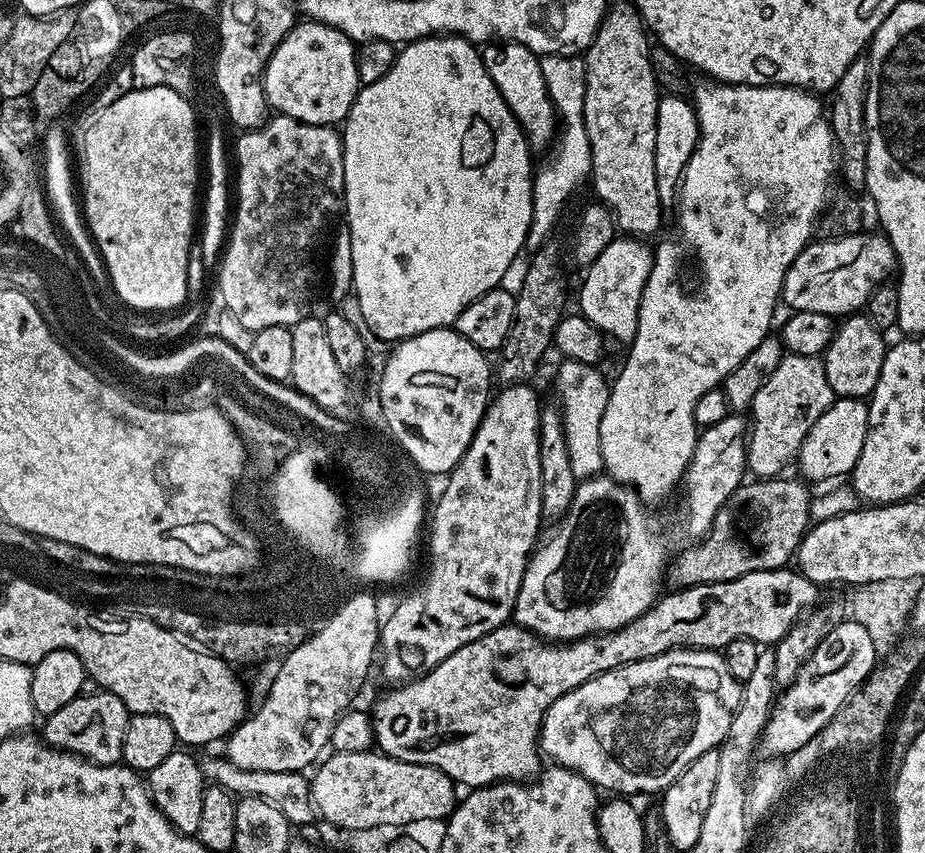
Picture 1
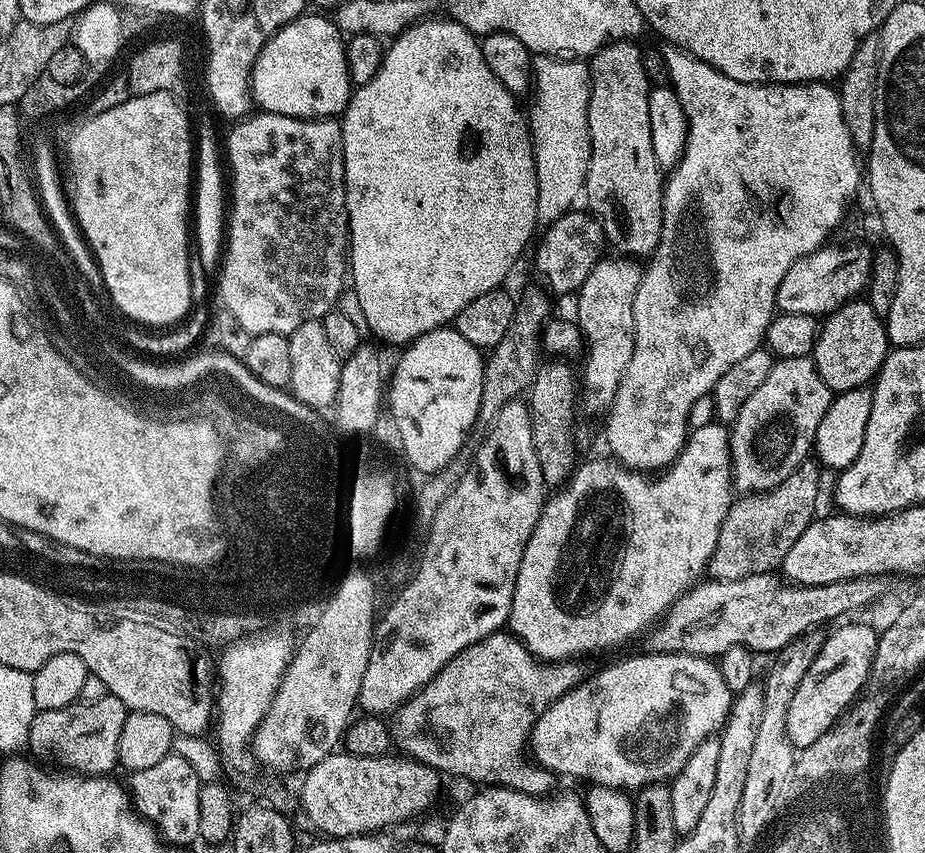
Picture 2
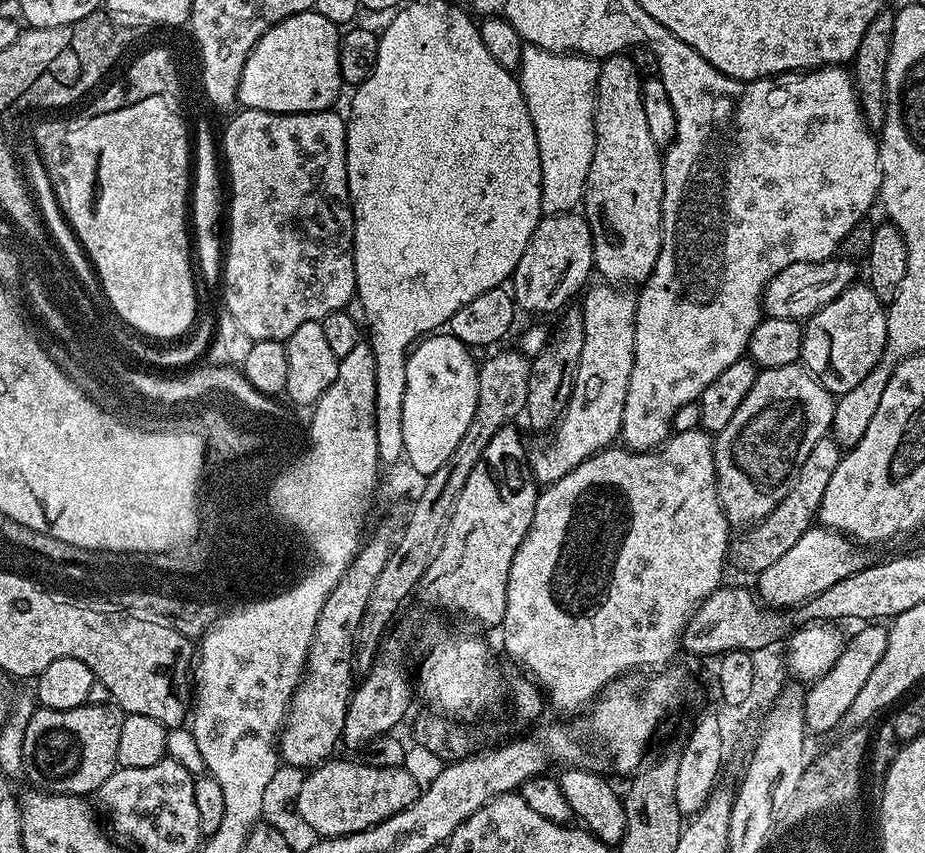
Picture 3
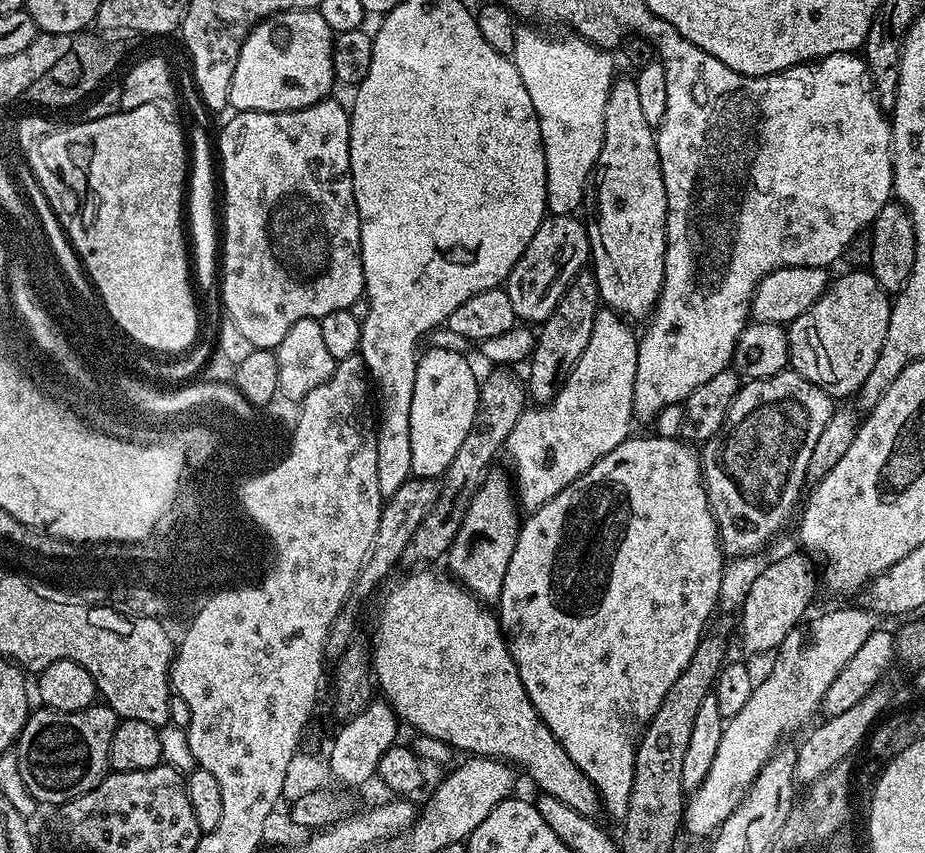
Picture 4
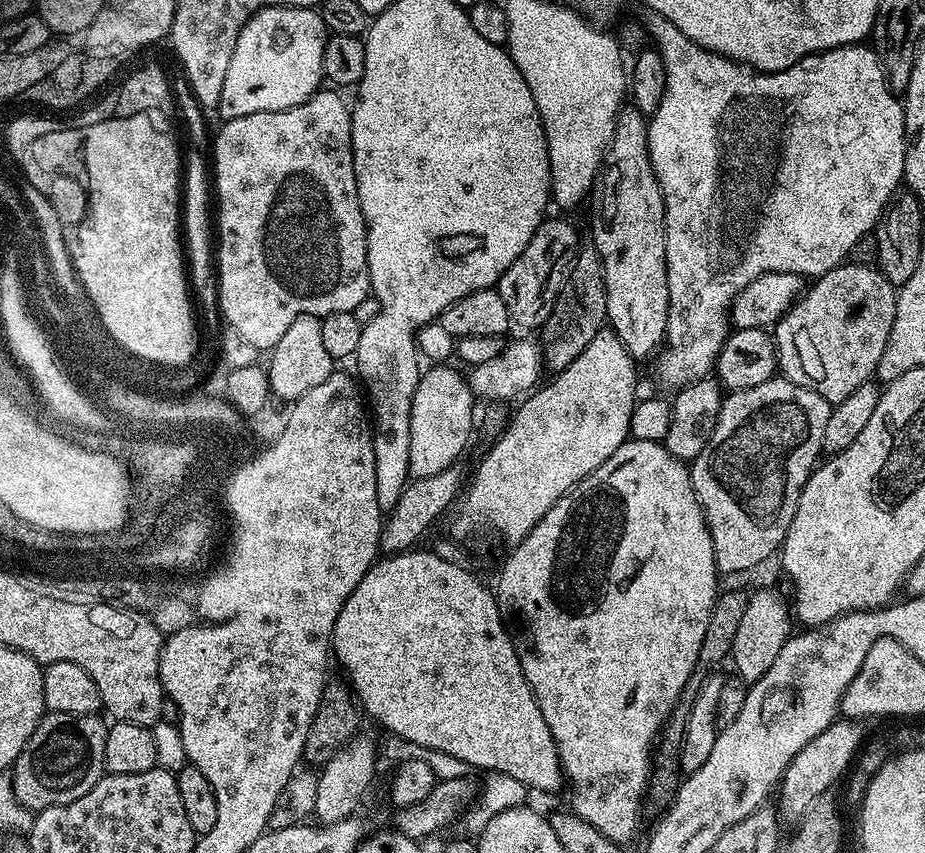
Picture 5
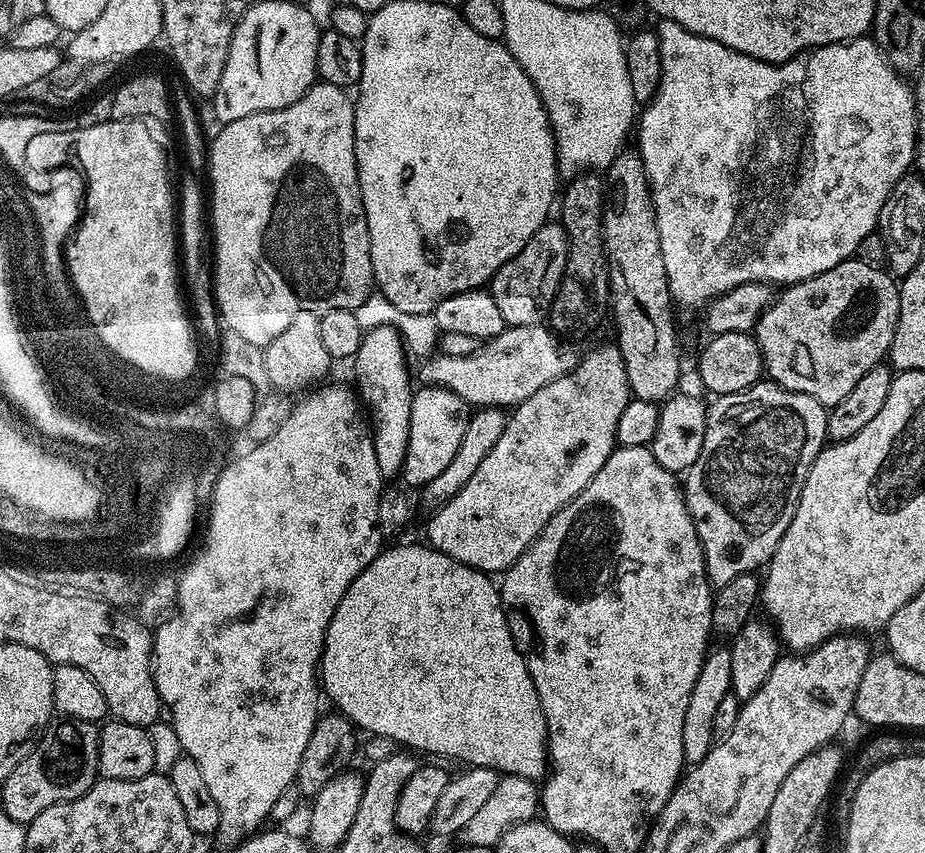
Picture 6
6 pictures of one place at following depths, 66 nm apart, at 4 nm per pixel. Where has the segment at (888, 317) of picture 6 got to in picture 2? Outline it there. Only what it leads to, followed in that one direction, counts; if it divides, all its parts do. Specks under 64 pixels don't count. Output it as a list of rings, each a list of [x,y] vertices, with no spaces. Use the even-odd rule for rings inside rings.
[[[853,298],[842,307],[823,317],[816,334],[816,345],[811,358],[816,364],[822,382],[839,394],[846,390],[865,387],[880,371],[884,357],[888,355],[888,329],[885,321],[868,304],[867,299]]]

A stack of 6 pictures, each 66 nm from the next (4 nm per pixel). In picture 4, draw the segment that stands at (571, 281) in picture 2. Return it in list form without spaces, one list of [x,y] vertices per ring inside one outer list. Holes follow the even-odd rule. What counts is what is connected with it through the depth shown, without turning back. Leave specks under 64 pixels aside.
[[[549,215],[538,230],[534,230],[534,238],[530,238],[530,246],[522,250],[522,258],[514,262],[514,270],[510,270],[506,281],[506,291],[517,321],[532,326],[543,324],[546,318],[550,318],[554,306],[558,306],[570,282],[589,263],[588,229],[583,219],[576,219],[580,218]]]

